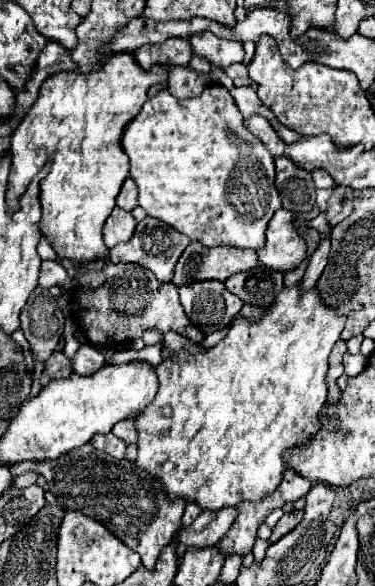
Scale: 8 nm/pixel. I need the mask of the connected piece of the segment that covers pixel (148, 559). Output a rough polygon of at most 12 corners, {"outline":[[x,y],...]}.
{"outline":[[90,443],[26,461],[154,569],[182,527],[158,481]]}

